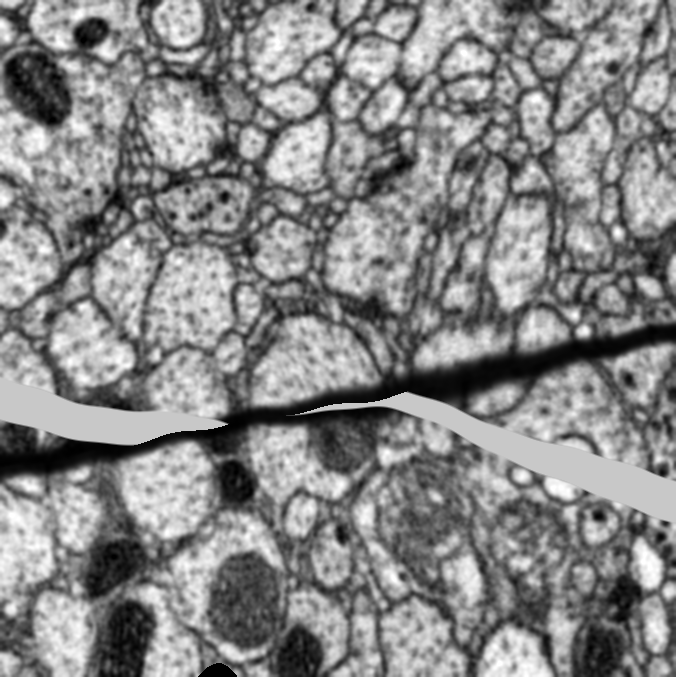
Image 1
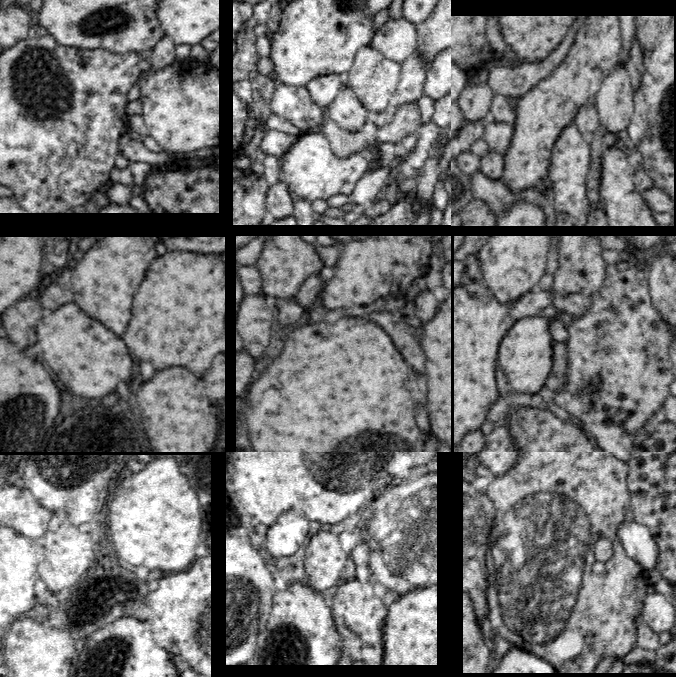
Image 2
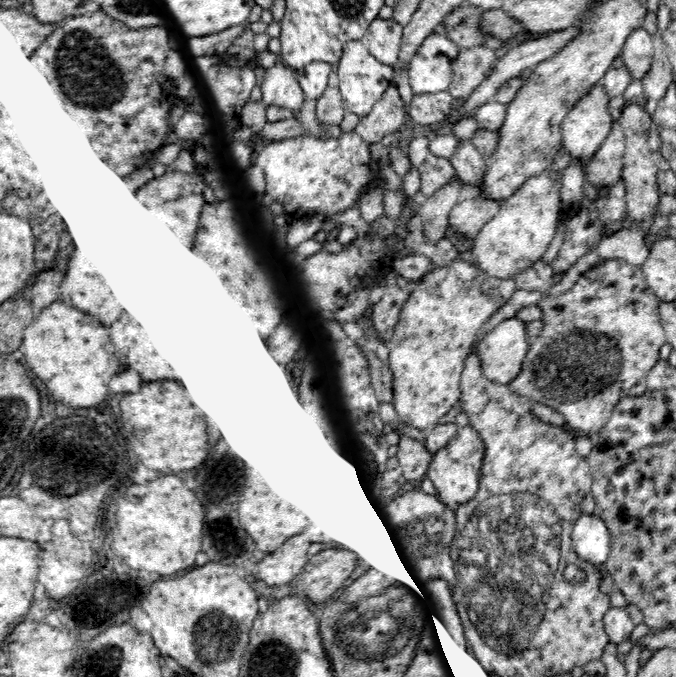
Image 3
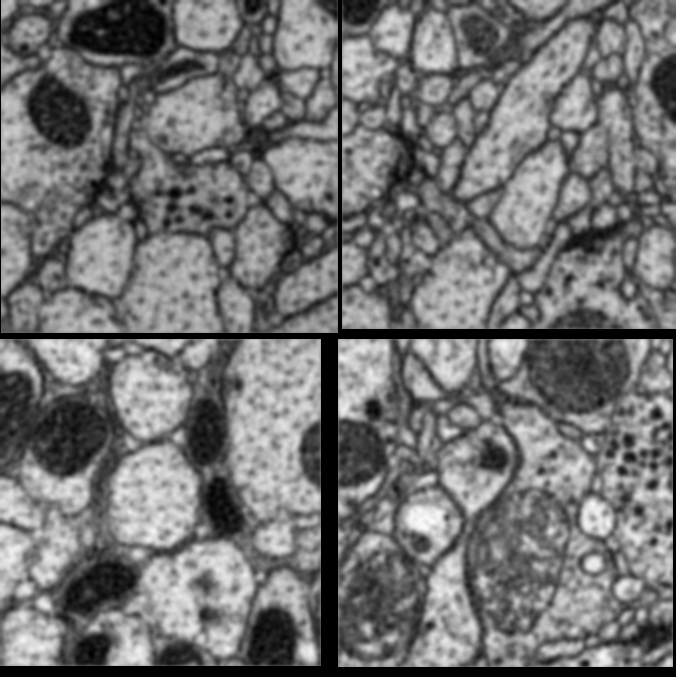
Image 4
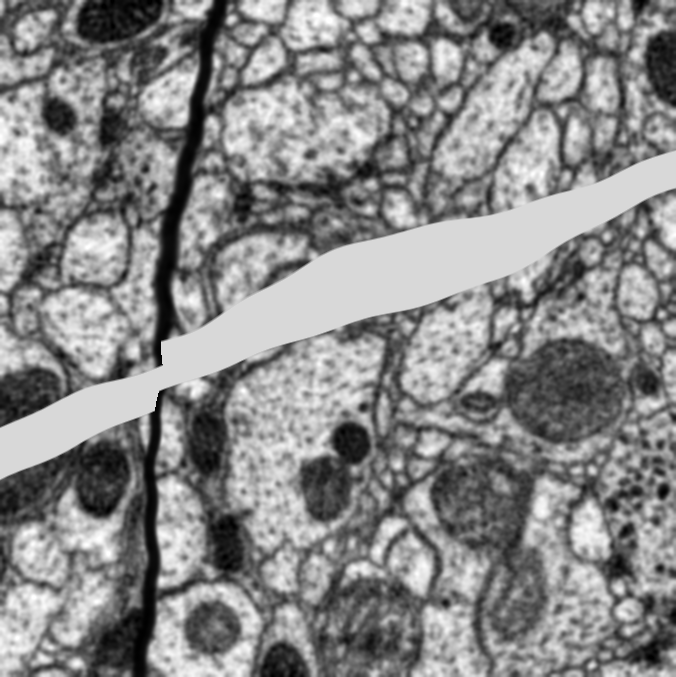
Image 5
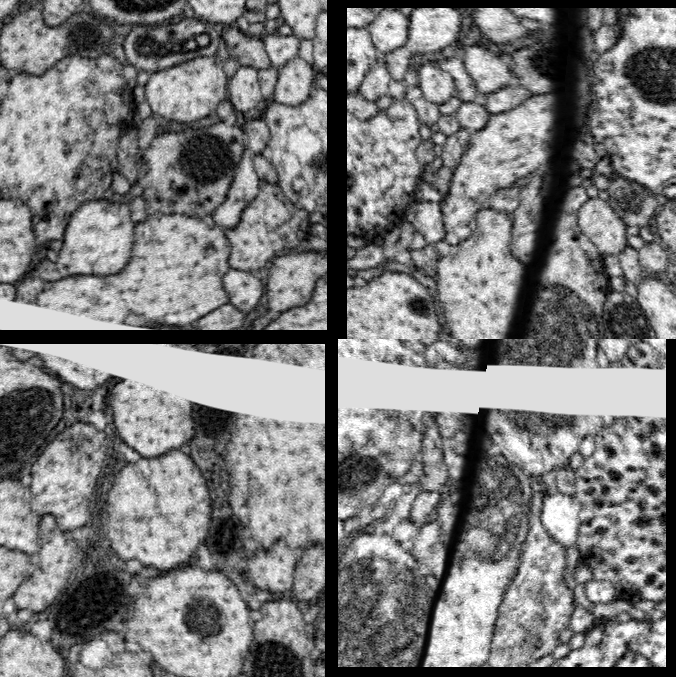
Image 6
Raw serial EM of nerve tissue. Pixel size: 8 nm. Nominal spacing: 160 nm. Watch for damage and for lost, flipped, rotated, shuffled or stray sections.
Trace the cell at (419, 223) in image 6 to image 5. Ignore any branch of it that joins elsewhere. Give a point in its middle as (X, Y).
(399, 208)

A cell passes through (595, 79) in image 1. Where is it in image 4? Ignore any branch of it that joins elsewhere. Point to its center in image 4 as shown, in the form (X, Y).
(520, 123)

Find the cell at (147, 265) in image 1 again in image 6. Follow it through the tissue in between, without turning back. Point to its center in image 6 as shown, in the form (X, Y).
(95, 246)

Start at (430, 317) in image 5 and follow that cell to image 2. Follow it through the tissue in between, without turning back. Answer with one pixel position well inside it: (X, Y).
(460, 341)

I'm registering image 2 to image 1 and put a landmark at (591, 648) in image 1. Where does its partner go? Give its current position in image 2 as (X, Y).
(600, 638)

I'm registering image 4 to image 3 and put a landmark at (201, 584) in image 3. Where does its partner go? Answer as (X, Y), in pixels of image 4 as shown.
(203, 560)

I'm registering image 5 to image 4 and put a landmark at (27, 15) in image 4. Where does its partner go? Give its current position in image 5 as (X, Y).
(23, 10)

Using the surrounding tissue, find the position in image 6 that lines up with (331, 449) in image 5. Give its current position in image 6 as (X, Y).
(366, 436)

